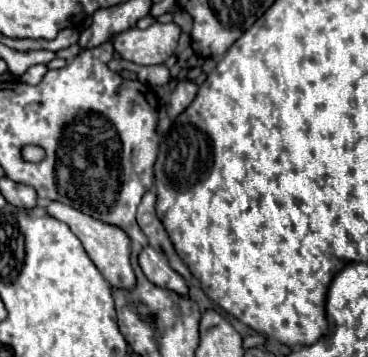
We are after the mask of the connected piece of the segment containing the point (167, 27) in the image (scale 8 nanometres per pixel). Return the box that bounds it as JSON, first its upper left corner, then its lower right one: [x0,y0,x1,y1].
[112,21,180,65]

